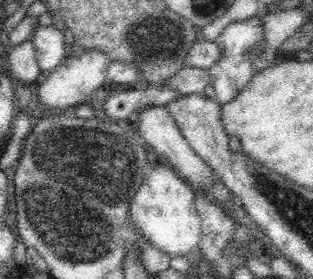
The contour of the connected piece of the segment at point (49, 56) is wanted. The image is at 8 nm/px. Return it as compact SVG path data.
M40 26L32 38L37 65L43 75L61 66L65 59L65 39L55 27Z

